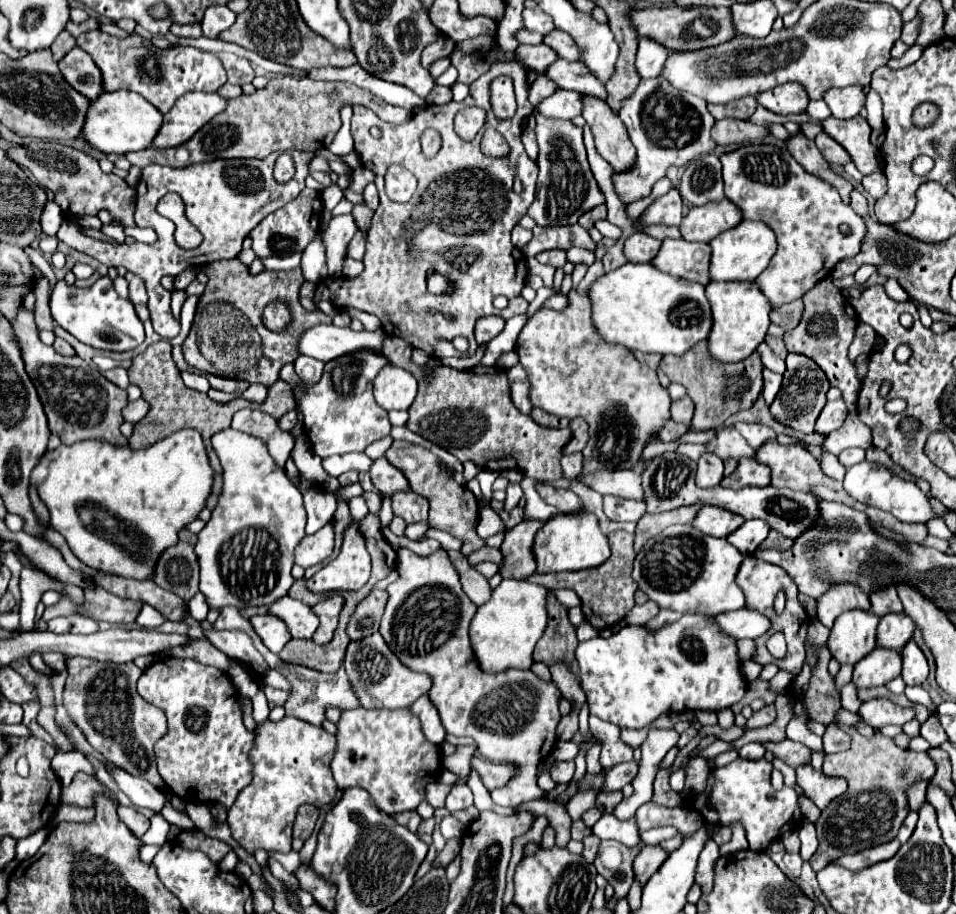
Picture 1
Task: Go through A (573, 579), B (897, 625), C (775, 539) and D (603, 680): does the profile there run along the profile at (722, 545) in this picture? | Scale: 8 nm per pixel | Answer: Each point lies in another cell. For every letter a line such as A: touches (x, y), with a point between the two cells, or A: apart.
A: touches (631, 572)
B: apart
C: apart
D: touches (698, 614)

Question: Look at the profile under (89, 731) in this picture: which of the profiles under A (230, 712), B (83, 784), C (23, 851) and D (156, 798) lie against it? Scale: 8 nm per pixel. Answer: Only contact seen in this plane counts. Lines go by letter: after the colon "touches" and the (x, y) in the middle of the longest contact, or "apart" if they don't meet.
A: touches (166, 724)
B: apart
C: apart
D: touches (133, 774)

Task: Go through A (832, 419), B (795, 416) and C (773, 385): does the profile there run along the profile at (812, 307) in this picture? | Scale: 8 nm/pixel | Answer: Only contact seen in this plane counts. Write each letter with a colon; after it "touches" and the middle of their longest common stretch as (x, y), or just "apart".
A: touches (845, 404)
B: touches (814, 362)
C: apart

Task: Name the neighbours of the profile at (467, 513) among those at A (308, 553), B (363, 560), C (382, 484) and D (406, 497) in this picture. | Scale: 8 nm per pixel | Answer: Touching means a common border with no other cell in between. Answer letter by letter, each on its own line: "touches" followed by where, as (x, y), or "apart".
A: apart
B: apart
C: touches (399, 470)
D: touches (427, 501)

